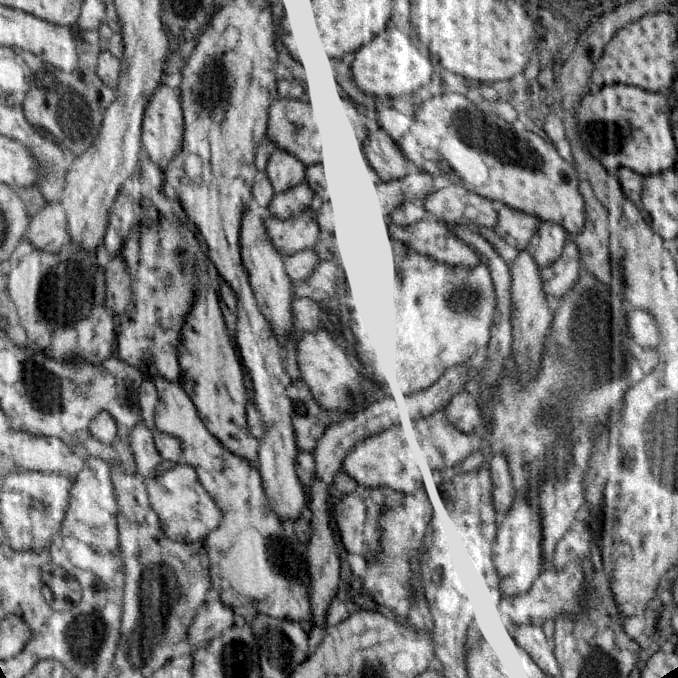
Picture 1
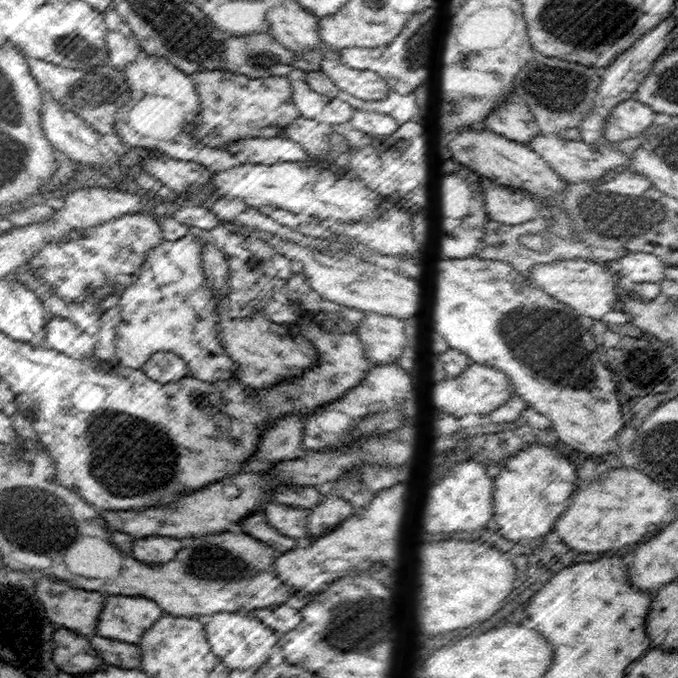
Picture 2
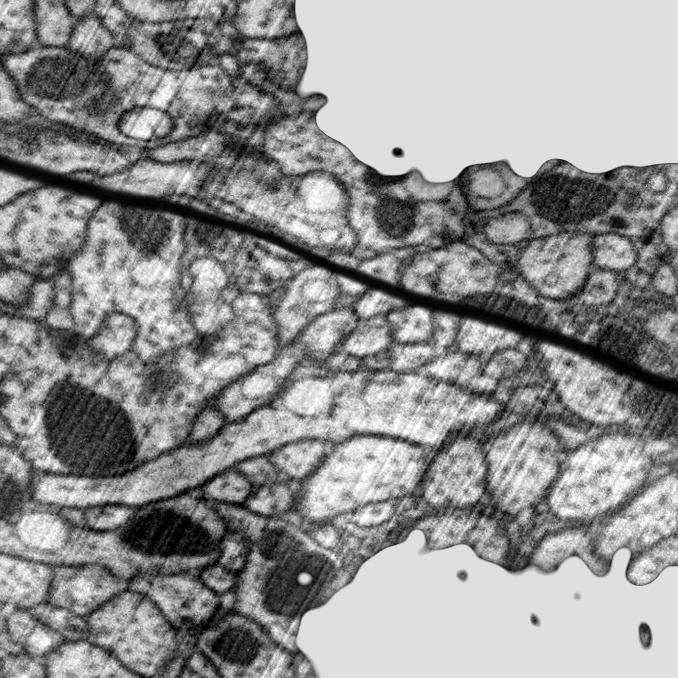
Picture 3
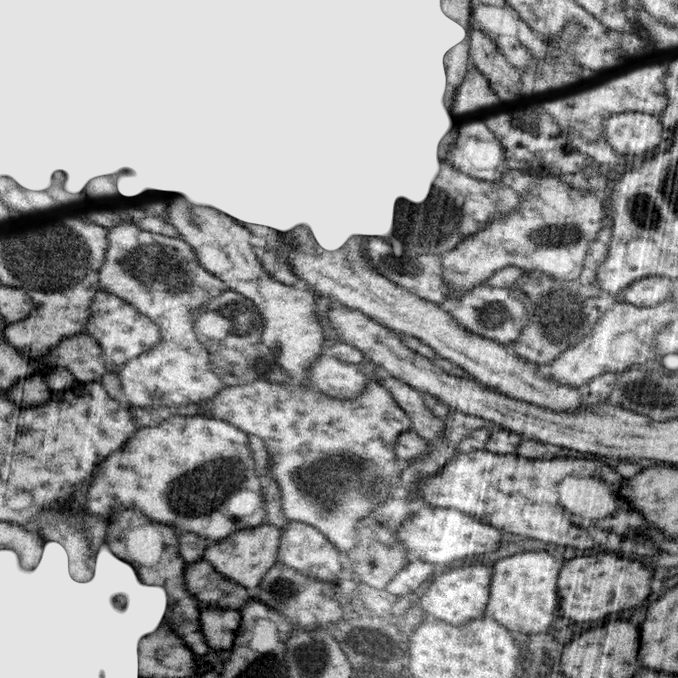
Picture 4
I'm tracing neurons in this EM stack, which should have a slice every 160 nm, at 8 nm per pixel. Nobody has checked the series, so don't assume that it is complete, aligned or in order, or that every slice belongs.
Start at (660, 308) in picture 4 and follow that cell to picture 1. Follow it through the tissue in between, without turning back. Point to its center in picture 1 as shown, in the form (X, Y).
(303, 128)

